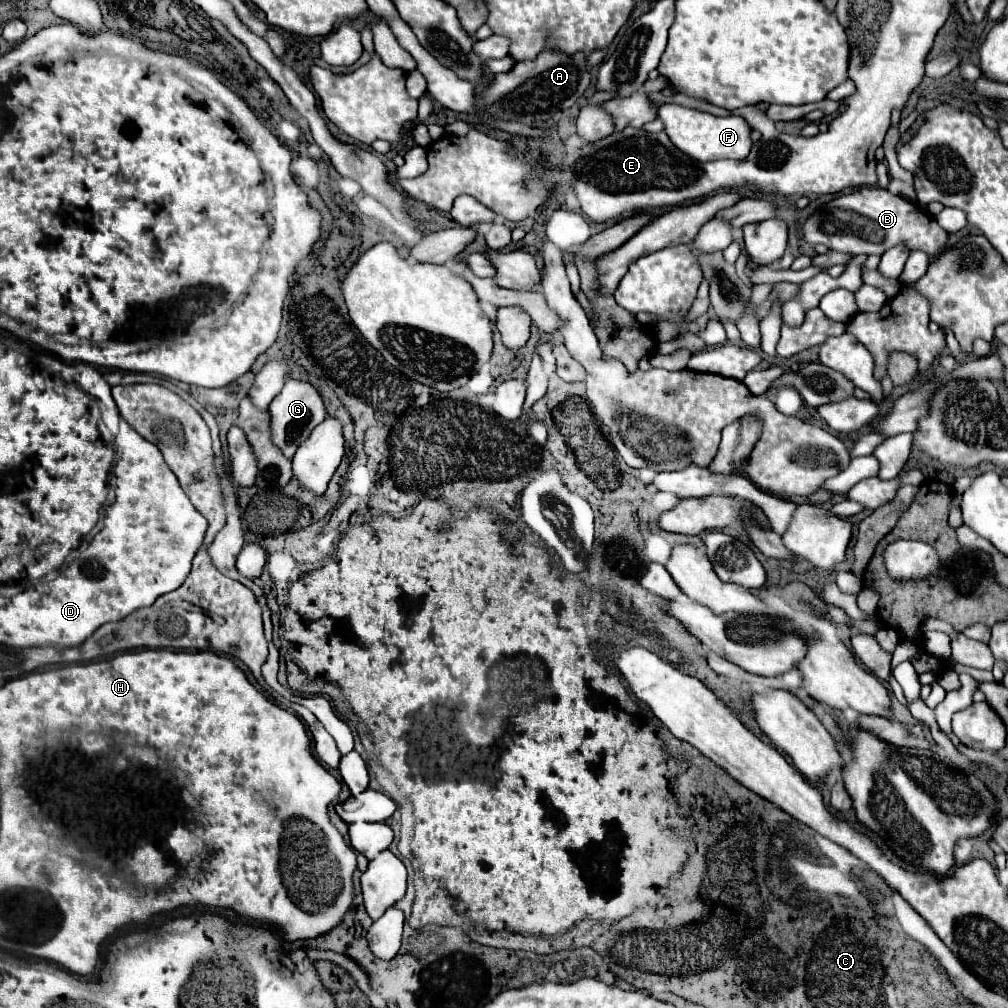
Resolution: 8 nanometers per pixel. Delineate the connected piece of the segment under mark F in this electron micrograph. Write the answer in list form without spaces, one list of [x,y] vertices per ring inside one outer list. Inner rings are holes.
[[[662,105],[658,117],[664,121],[664,131],[684,151],[688,157],[696,161],[716,161],[716,159],[744,159],[750,153],[752,127],[744,117],[714,117],[710,113],[702,113],[696,109],[688,109],[682,105]]]

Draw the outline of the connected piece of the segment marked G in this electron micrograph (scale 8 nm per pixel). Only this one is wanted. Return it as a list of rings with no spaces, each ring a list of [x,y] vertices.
[[[288,379],[282,393],[276,395],[276,399],[270,403],[270,415],[272,415],[270,431],[274,443],[284,451],[284,455],[292,457],[298,445],[310,435],[310,431],[326,419],[326,409],[320,393],[310,383],[300,379]]]

